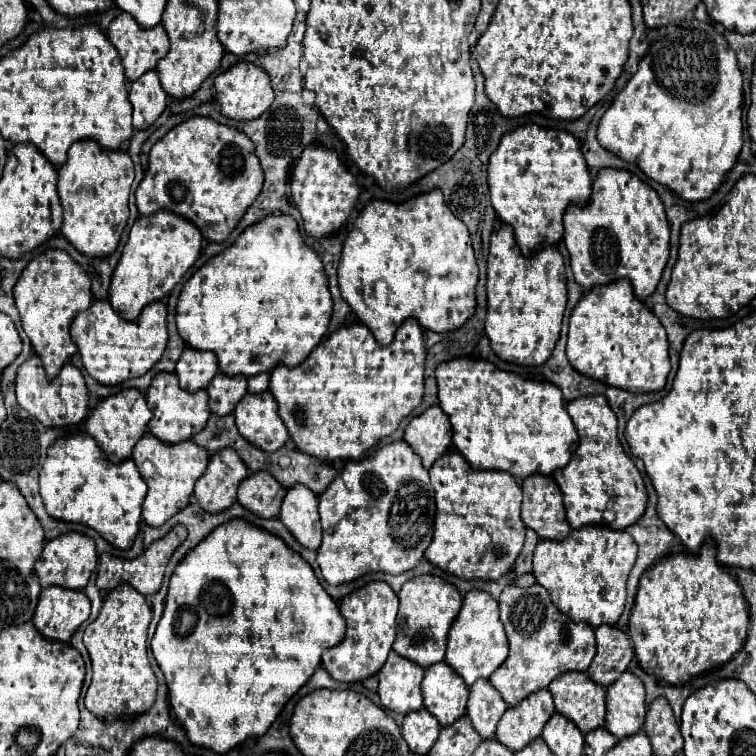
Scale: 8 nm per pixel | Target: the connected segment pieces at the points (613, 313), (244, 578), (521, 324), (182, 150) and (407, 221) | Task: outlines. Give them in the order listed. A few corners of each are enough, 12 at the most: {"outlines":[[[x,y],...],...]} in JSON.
{"outlines":[[[624,278],[568,322],[570,364],[628,392],[670,372],[666,330]],[[234,518],[170,576],[152,654],[190,742],[270,728],[344,638]],[[490,238],[486,334],[540,366],[560,336],[564,258]],[[206,116],[148,154],[140,214],[222,242],[258,198],[254,144]],[[440,190],[372,200],[338,266],[384,346],[476,308],[466,224]]]}

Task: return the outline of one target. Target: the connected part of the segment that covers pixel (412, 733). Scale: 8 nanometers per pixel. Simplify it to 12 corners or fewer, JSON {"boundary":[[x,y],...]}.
{"boundary":[[428,710],[404,716],[402,736],[412,752],[428,754],[440,722]]}

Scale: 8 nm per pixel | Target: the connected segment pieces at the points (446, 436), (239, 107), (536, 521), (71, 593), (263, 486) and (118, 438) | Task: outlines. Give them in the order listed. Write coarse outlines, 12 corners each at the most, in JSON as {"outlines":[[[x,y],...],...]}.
{"outlines":[[[440,406],[412,418],[404,440],[430,468],[452,444]],[[238,62],[214,80],[220,112],[258,118],[274,100],[270,78]],[[552,476],[522,480],[522,520],[544,540],[570,534]],[[84,590],[40,592],[32,622],[68,642],[88,616]],[[260,470],[242,480],[238,502],[276,518],[284,486]],[[134,388],[102,398],[86,432],[108,460],[130,458],[152,412]]]}

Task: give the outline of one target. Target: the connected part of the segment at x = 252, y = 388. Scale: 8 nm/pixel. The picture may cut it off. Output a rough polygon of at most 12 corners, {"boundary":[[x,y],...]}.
{"boundary":[[256,374],[248,378],[248,392],[266,392],[270,374]]}

